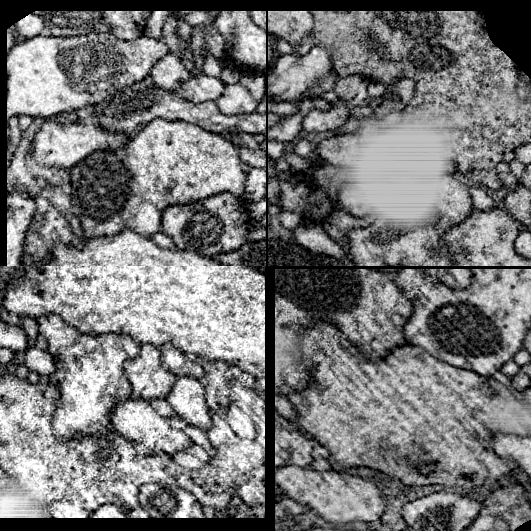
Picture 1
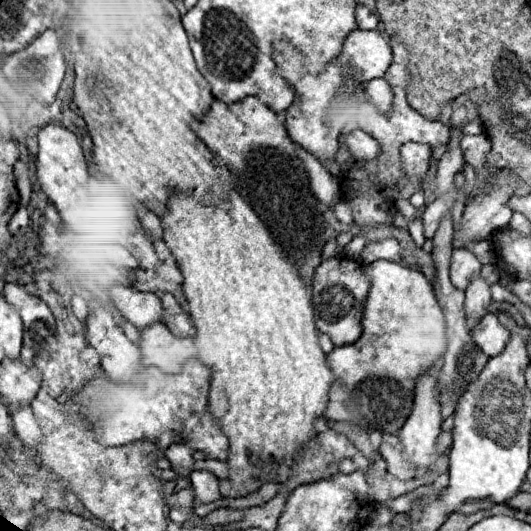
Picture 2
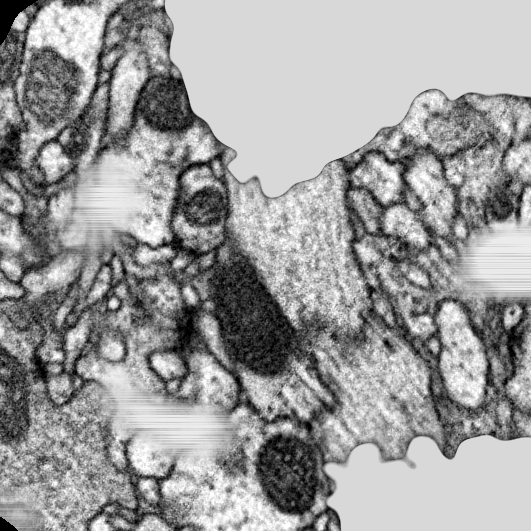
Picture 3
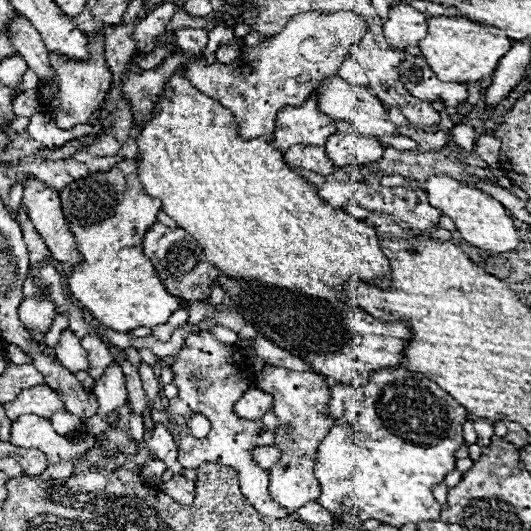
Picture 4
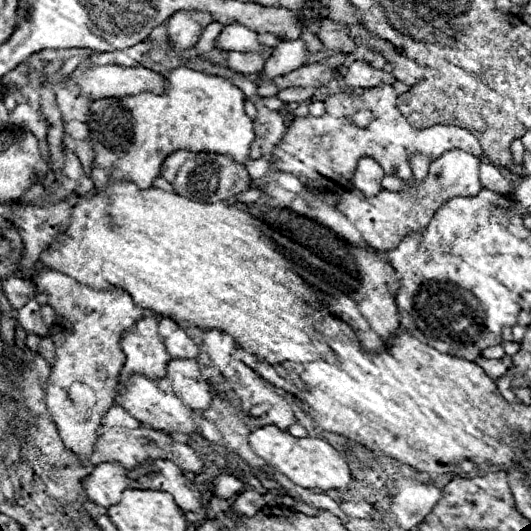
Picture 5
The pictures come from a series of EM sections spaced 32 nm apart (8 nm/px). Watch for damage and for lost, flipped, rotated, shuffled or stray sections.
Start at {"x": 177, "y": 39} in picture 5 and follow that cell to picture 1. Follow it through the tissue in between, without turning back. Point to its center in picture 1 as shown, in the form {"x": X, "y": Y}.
{"x": 170, "y": 73}

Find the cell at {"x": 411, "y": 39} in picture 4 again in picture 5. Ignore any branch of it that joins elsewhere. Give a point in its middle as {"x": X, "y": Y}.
{"x": 108, "y": 480}

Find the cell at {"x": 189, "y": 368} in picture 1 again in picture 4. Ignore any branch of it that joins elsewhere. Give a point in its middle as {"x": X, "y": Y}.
{"x": 315, "y": 159}

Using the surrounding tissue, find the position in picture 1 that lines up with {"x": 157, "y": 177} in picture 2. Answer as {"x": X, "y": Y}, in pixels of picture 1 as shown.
{"x": 330, "y": 400}

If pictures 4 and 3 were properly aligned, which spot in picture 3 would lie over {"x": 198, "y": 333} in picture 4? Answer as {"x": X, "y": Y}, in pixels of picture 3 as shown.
{"x": 171, "y": 276}

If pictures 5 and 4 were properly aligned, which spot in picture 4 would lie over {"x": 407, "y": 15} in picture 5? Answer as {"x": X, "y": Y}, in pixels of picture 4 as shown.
{"x": 130, "y": 514}

